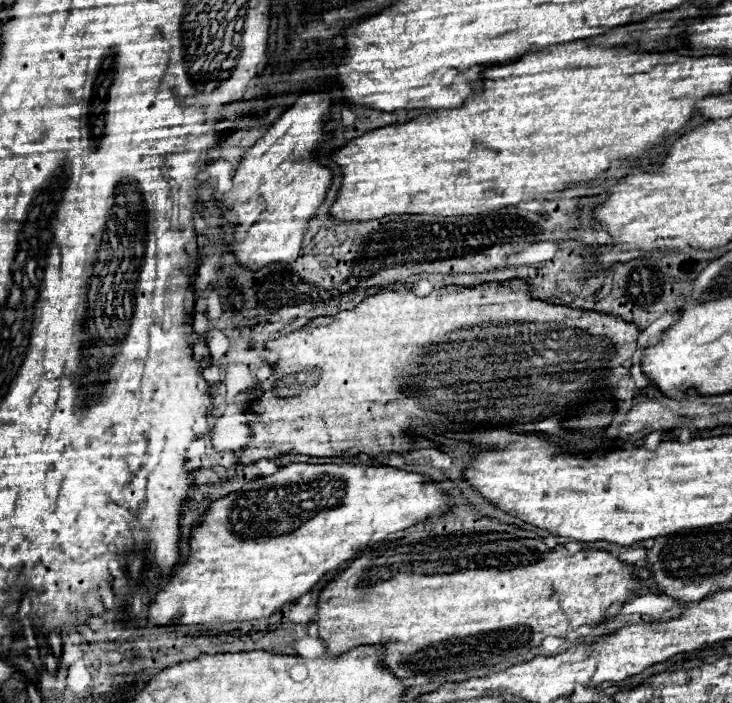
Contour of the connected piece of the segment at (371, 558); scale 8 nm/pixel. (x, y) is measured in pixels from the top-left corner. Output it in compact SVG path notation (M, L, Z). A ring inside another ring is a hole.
M430 529L424 531L404 531L404 535L396 541L390 541L388 545L374 545L362 549L362 553L338 575L334 575L322 589L318 599L318 613L314 617L314 623L318 625L318 637L326 645L330 655L342 655L352 647L358 645L384 645L384 665L400 679L416 677L416 675L432 675L432 677L454 677L454 681L468 679L468 677L480 677L492 671L504 671L510 665L516 665L516 661L524 661L524 653L534 651L540 641L548 635L566 637L572 629L578 629L582 625L600 625L604 621L604 611L614 603L624 603L638 585L638 579L632 577L632 565L622 567L622 563L606 551L578 551L576 555L570 555L564 547L548 549L540 539L518 539L510 533L462 533L454 531L448 535L436 535Z

